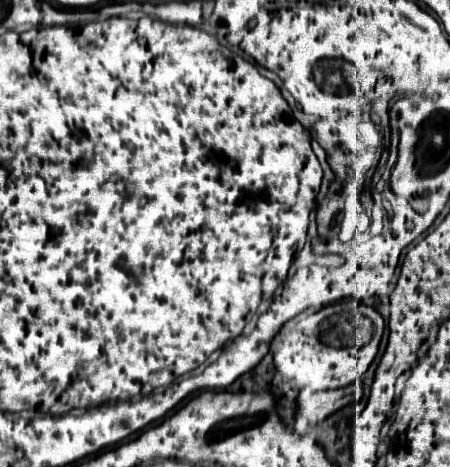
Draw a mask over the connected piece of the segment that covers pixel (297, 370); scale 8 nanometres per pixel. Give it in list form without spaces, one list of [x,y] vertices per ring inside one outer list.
[[[344,298],[332,306],[314,312],[282,334],[282,344],[274,354],[276,370],[282,378],[296,382],[302,390],[344,388],[362,378],[378,354],[384,334],[384,318],[378,310]]]

